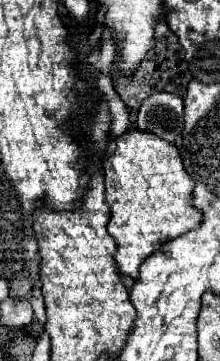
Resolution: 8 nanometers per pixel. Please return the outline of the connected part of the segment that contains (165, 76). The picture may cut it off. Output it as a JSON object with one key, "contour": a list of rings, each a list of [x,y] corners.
{"contour":[[[159,19],[157,27],[155,27],[155,49],[145,55],[145,59],[141,61],[139,69],[135,71],[135,75],[131,79],[115,77],[113,85],[115,85],[115,91],[125,101],[127,107],[139,109],[139,103],[155,91],[169,91],[169,93],[183,97],[187,93],[189,81],[191,81],[191,73],[189,73],[189,67],[187,67],[187,61],[185,61],[185,51],[179,45],[177,35],[167,27],[167,23],[163,19]]]}

